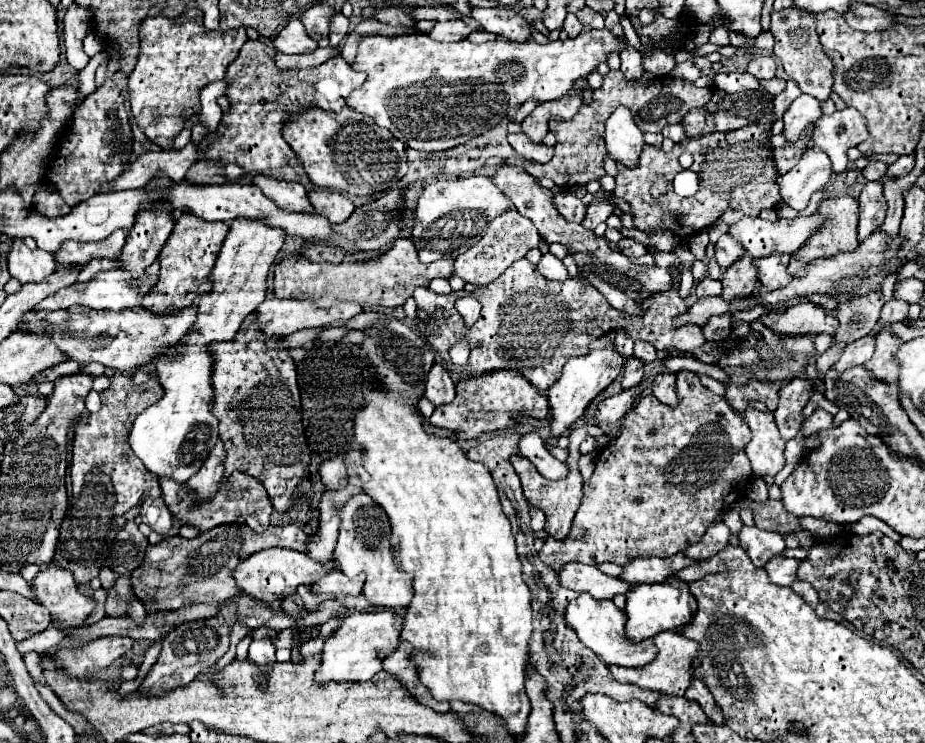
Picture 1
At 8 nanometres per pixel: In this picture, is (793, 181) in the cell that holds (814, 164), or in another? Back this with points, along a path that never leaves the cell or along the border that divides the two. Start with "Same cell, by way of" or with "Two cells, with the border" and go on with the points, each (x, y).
Same cell, by way of (804, 175)

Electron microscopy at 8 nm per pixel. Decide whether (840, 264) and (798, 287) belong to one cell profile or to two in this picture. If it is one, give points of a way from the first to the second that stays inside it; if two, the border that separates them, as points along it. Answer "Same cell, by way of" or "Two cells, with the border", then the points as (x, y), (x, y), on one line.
Same cell, by way of (819, 273)

